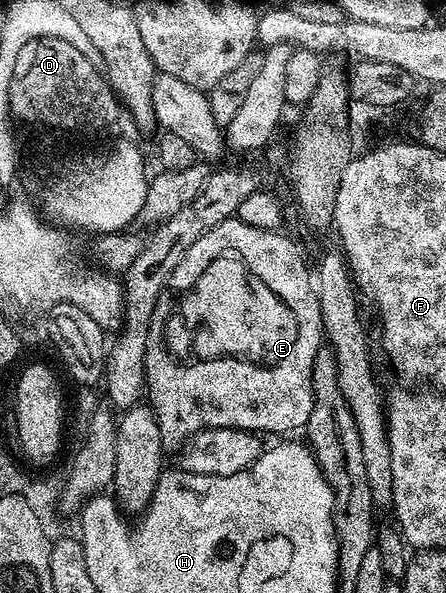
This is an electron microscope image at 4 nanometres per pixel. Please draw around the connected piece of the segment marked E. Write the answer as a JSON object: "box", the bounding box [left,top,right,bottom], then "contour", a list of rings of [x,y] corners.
{"box":[145,218,323,452],"contour":[[[239,218],[228,219],[215,229],[204,231],[187,249],[187,253],[175,265],[175,269],[165,280],[165,287],[157,299],[153,316],[149,322],[149,340],[145,354],[145,385],[147,403],[153,408],[157,418],[161,445],[166,452],[180,452],[185,444],[199,431],[210,427],[238,427],[244,431],[266,433],[265,431],[297,431],[306,426],[313,408],[313,366],[315,353],[323,345],[323,328],[321,326],[321,310],[317,300],[317,289],[311,267],[305,264],[301,251],[293,239],[288,239],[281,231],[255,229]]]}

